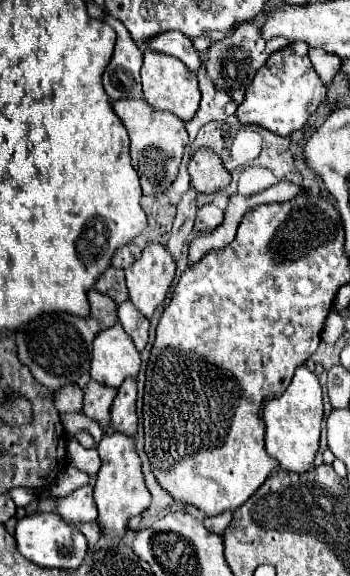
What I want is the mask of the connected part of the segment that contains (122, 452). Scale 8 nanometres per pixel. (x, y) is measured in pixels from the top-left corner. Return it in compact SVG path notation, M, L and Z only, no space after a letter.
M110 432L104 436L96 446L102 466L96 476L94 484L94 502L98 506L98 522L102 526L102 534L110 538L112 542L118 542L124 532L126 524L132 516L140 516L150 506L150 492L144 482L142 474L142 460L136 452L134 438L122 434L122 432Z

